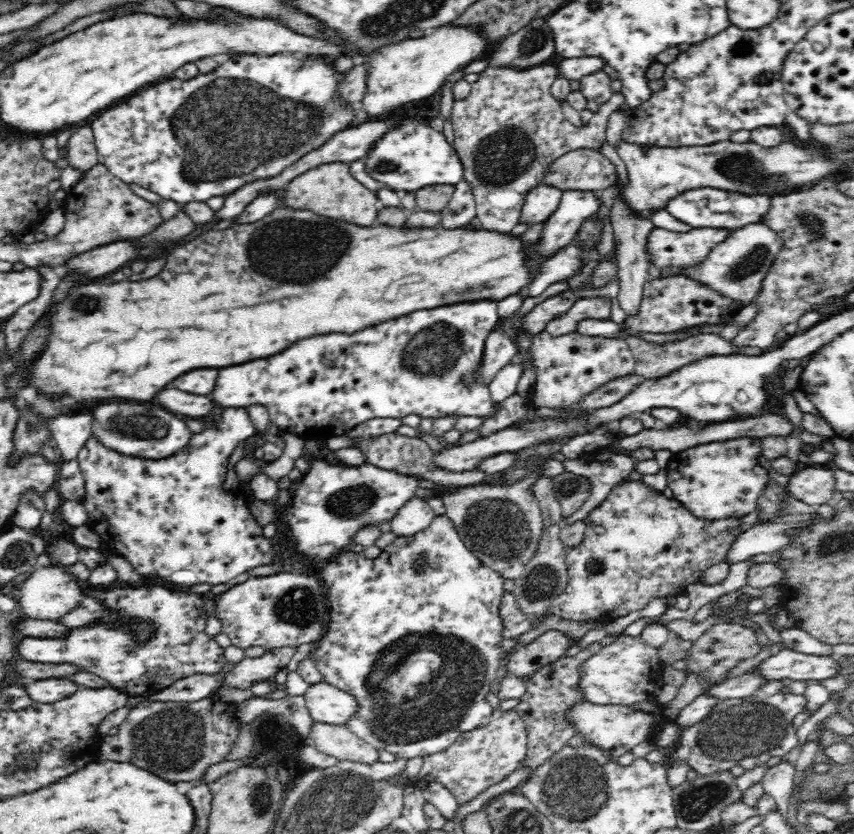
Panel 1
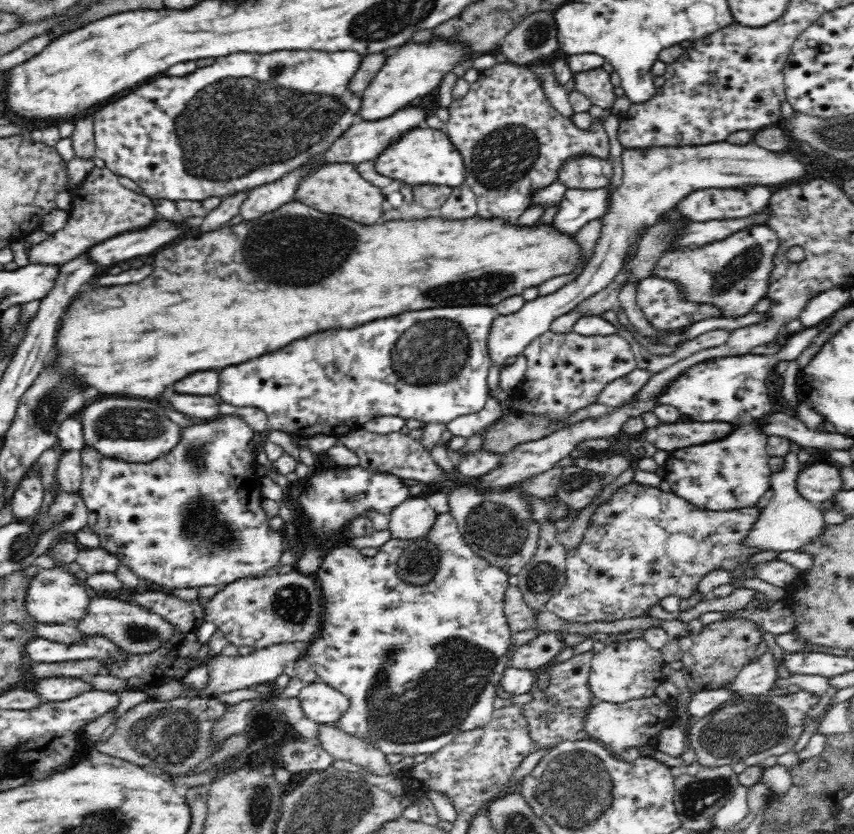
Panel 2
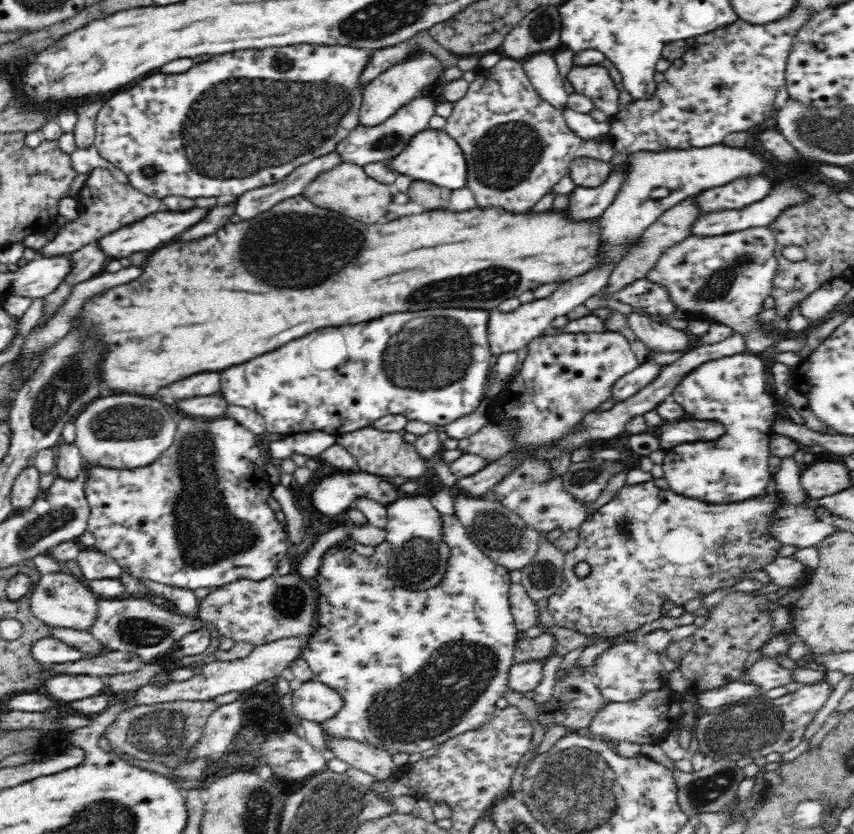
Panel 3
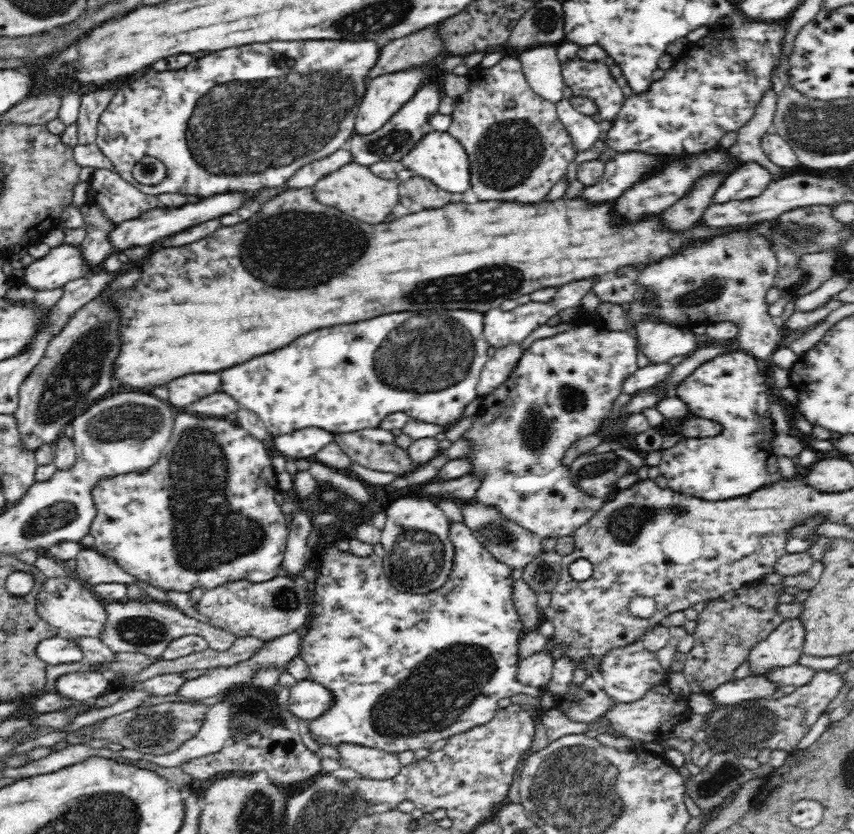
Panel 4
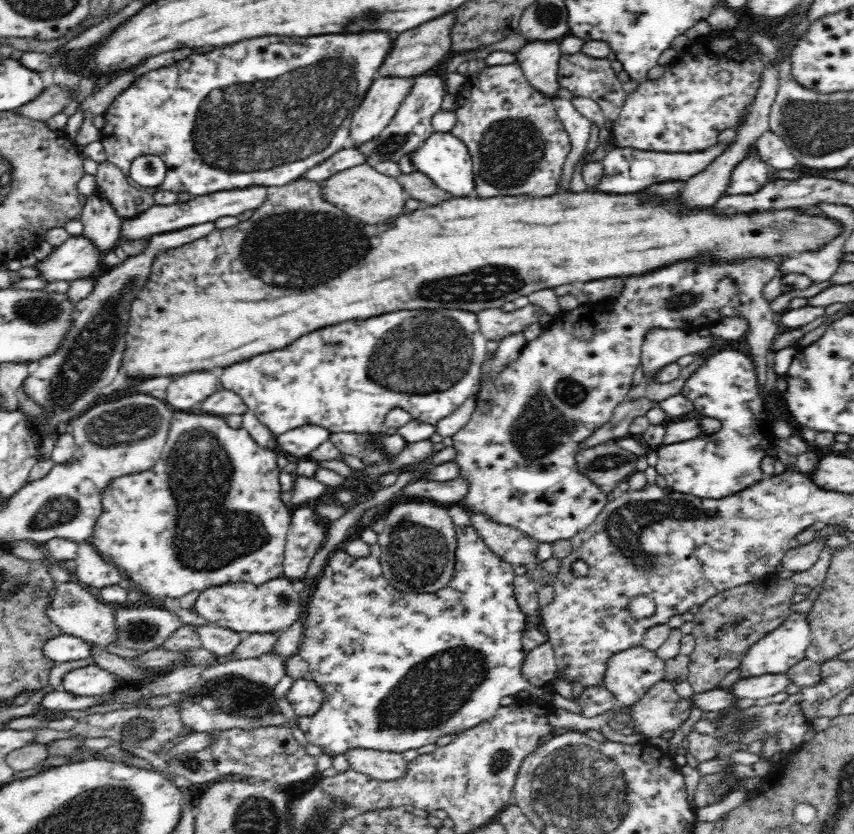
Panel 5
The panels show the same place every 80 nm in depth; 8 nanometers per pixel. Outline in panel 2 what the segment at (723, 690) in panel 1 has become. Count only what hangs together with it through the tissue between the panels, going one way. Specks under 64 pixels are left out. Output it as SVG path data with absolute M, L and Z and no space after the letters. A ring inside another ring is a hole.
M768 650L759 656L756 663L746 664L732 682L720 689L728 689L734 696L759 696L771 690L776 678L779 677L774 667L774 654Z

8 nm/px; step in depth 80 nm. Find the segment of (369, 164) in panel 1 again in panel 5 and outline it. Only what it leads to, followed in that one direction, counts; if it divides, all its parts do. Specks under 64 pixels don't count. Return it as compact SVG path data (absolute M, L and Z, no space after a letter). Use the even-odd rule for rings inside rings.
M434 132L410 154L416 171L426 174L438 188L455 196L468 196L474 190L474 169L468 147L451 132Z

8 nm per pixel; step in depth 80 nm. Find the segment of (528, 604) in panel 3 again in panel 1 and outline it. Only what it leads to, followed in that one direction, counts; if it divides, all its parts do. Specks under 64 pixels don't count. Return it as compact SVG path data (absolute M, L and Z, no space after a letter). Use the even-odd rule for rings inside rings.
M504 593L500 600L498 612L502 617L502 638L516 639L520 634L532 629L536 623L518 609L516 599L512 593Z

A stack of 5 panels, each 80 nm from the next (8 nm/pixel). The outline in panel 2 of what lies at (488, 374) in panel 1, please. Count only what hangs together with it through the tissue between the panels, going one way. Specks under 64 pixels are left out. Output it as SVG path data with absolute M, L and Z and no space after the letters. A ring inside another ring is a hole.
M727 140L700 146L687 147L650 147L650 148L622 148L621 163L623 168L622 184L611 194L611 208L604 214L602 220L602 232L597 240L595 253L588 262L586 268L578 278L563 288L556 290L554 294L539 296L532 302L527 302L520 312L510 316L498 316L491 324L491 330L487 339L488 357L491 366L504 366L510 357L516 357L532 343L532 340L550 331L552 320L571 312L584 302L586 298L597 294L607 288L624 268L626 250L632 242L638 240L638 234L646 226L654 225L660 216L668 213L674 204L688 196L690 192L704 189L745 189L754 185L766 186L772 190L785 188L796 182L806 180L808 176L808 164L800 161L796 154L789 148L780 152L766 150L758 146L754 141L748 144L732 144Z

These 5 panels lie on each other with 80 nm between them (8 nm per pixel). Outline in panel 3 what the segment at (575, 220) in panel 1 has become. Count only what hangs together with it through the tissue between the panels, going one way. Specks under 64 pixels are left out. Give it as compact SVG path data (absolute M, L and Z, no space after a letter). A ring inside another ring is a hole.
M622 165L617 171L611 171L608 178L594 188L574 187L570 194L570 206L568 206L568 218L572 220L590 220L598 218L614 200L614 196L620 190L622 176L626 172L626 165Z

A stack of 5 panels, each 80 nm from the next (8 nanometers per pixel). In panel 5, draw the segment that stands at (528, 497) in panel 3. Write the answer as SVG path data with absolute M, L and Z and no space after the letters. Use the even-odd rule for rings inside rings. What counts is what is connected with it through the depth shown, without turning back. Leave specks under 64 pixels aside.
M750 258L750 260L720 260L718 264L714 264L717 260L686 260L686 262L678 262L678 264L670 264L666 268L658 268L656 271L646 272L646 275L637 275L626 279L626 288L624 292L616 298L616 300L608 301L604 304L591 303L581 305L569 310L561 315L556 315L552 323L549 324L542 336L538 336L536 340L528 342L524 346L524 350L519 353L518 358L510 363L495 379L488 381L485 385L476 389L474 397L476 398L476 410L472 420L468 421L458 432L453 434L453 447L457 452L454 461L459 466L459 476L465 478L469 482L470 490L460 503L471 512L483 512L489 516L494 522L507 524L518 530L525 532L531 538L538 542L554 542L558 539L570 539L578 530L584 530L586 526L590 526L596 520L596 516L602 512L602 509L609 503L610 494L604 494L598 486L594 485L586 475L578 472L576 469L576 461L574 461L578 444L582 440L588 438L595 430L600 428L602 423L608 422L613 416L614 410L624 401L624 396L628 394L632 386L632 376L641 362L641 349L646 334L654 329L682 329L684 331L692 330L692 326L702 326L702 324L710 324L710 322L720 321L720 318L744 318L746 320L747 332L744 338L744 346L746 353L757 367L757 378L761 386L766 384L766 376L768 376L768 353L772 353L771 347L778 335L779 323L777 317L772 313L770 302L766 301L763 296L764 287L775 277L780 276L780 267L775 260L762 260L762 258Z

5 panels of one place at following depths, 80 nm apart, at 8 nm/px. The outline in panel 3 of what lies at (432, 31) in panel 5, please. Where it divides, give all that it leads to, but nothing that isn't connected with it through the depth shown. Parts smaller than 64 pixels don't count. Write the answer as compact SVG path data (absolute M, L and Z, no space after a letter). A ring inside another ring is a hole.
M405 41L394 46L373 50L368 58L369 64L366 64L358 76L358 85L364 88L372 79L388 71L397 64L396 62L404 60L408 54L414 54L416 50L421 50L420 46L412 46L412 44L406 44Z

